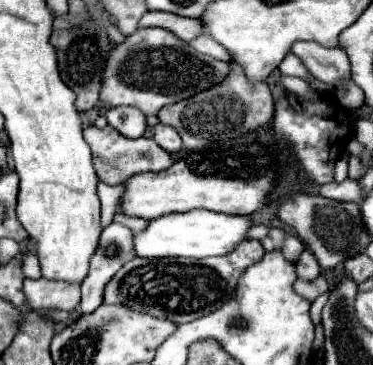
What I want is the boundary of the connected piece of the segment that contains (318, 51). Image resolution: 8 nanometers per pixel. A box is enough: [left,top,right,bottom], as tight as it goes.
[294,42,350,86]

